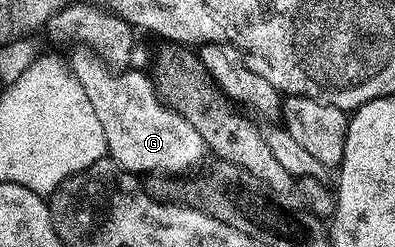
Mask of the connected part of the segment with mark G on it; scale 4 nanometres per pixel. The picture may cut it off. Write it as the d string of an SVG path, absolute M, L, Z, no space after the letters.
M85 54L78 61L72 64L72 72L80 85L80 92L86 95L86 100L90 103L89 111L96 118L100 118L100 123L104 128L104 136L107 139L107 153L109 159L115 160L122 168L127 168L129 172L143 174L142 172L170 172L166 174L186 174L208 156L208 149L204 138L200 138L200 133L194 129L192 122L188 122L185 116L178 112L171 112L162 103L162 97L154 81L149 75L135 70L114 70L111 76L106 76L106 84L94 84L94 68L97 59L93 55Z

